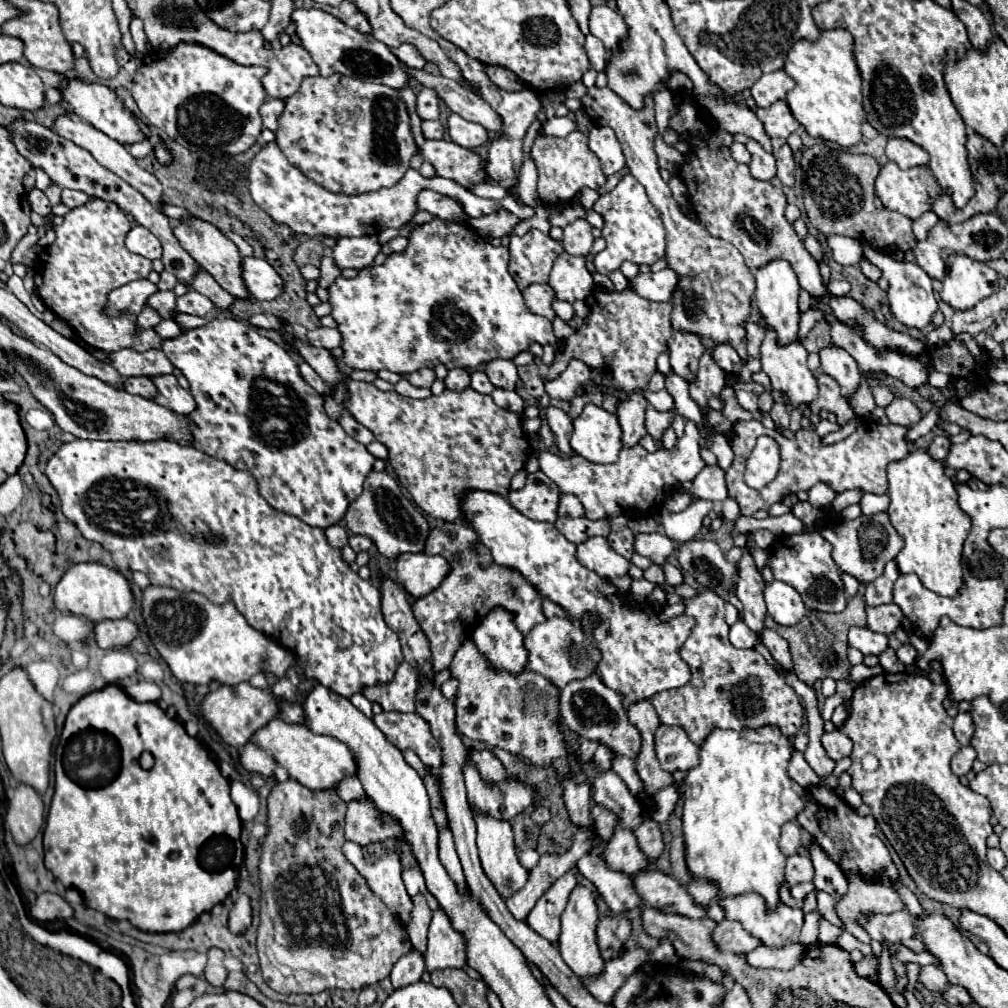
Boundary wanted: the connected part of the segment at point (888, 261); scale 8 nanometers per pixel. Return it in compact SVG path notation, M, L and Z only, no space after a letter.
M862 243L862 247L864 247L864 257L870 263L874 263L882 271L882 277L888 279L888 283L890 283L890 287L888 287L888 299L890 299L890 309L892 309L894 317L900 323L904 323L906 327L924 329L932 321L932 315L938 309L936 299L934 299L934 291L932 291L932 279L916 263L896 261L890 255L886 255L886 253L870 247L868 243Z

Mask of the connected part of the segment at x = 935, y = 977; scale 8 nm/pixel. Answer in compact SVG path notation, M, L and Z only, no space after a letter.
M924 967L924 969L922 969L920 979L922 979L922 983L928 983L928 981L930 981L930 985L926 985L928 989L934 989L934 987L938 987L938 989L940 989L940 985L942 985L942 983L946 983L946 989L950 987L948 977L944 975L944 971L942 971L940 967Z

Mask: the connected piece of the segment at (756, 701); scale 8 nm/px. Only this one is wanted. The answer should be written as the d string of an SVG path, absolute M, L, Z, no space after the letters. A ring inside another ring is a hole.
M698 591L698 595L682 599L682 603L686 607L684 613L696 619L696 627L680 647L680 657L688 663L692 679L684 687L652 695L650 701L660 721L670 727L682 727L696 747L700 747L716 727L742 731L744 727L774 725L780 727L784 735L794 737L804 721L804 707L798 695L760 653L730 645L728 625L724 621L724 599L712 591ZM712 629L720 631L712 637Z

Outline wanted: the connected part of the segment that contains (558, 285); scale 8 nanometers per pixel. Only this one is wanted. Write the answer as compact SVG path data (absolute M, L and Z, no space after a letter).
M560 255L550 273L550 287L554 289L556 299L568 303L584 301L588 295L592 295L594 279L586 269L586 259Z

